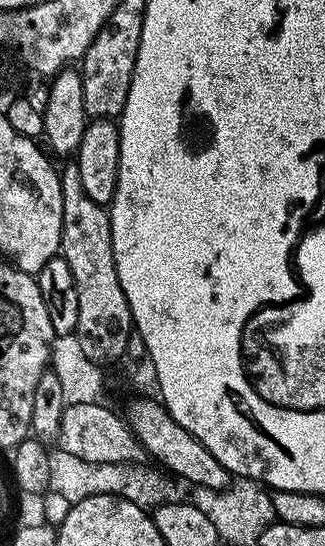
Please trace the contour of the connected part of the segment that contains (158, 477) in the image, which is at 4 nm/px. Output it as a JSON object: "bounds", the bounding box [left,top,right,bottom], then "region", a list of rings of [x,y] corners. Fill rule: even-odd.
{"bounds":[48,449,185,511],"region":[[[55,449],[50,452],[48,466],[50,468],[48,490],[63,496],[69,504],[82,502],[91,495],[111,494],[113,497],[121,497],[134,502],[141,509],[149,511],[167,502],[182,501],[185,497],[181,489],[183,487],[174,478],[156,468],[153,470],[147,467],[148,465],[93,464],[60,449]]]}

